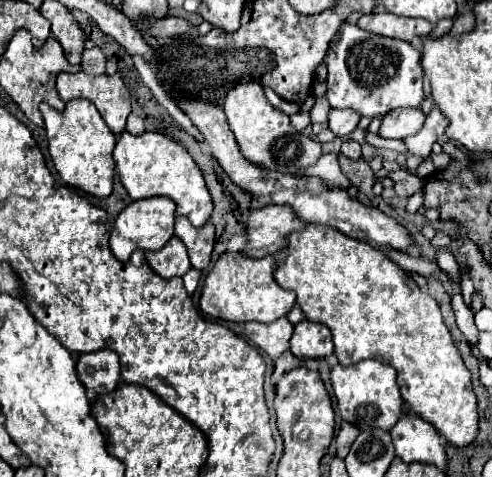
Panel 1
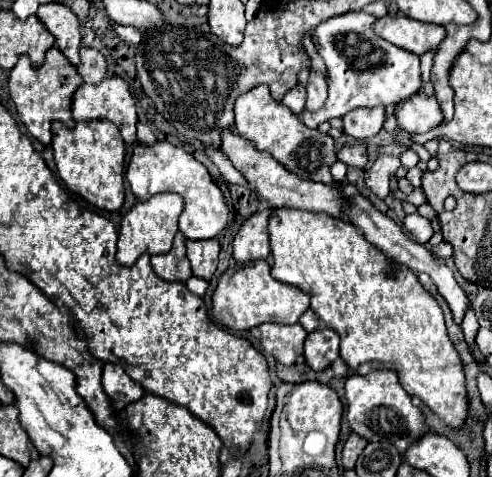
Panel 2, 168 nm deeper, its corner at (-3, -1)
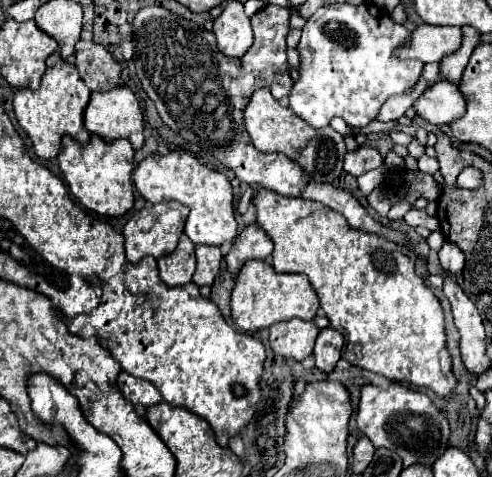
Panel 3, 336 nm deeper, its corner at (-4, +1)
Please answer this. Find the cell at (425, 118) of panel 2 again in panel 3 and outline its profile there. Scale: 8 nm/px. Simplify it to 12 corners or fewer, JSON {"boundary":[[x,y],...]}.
{"boundary":[[458,84],[430,86],[416,114],[432,124],[452,124],[466,112]]}

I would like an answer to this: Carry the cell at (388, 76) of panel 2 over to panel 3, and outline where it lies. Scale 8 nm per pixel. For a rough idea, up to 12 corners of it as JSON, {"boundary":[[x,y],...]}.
{"boundary":[[328,4],[302,28],[288,106],[312,128],[368,126],[420,60],[376,4]]}

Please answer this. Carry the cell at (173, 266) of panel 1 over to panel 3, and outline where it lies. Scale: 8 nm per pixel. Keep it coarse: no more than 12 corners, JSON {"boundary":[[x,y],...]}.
{"boundary":[[184,234],[178,248],[158,260],[168,286],[188,284],[196,270],[194,244]]}

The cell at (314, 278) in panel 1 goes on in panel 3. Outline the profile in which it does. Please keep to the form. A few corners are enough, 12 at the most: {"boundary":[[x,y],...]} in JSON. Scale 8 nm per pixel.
{"boundary":[[256,190],[274,270],[308,276],[344,360],[450,396],[410,250]]}

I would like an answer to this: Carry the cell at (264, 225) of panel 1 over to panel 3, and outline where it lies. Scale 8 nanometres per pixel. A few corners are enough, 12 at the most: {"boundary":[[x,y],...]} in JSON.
{"boundary":[[246,226],[226,254],[230,274],[252,258],[268,258],[272,240]]}

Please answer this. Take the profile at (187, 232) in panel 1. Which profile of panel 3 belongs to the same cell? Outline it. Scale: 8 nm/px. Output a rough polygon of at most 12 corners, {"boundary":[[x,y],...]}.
{"boundary":[[195,247],[196,286],[212,286],[222,260],[220,248]]}

